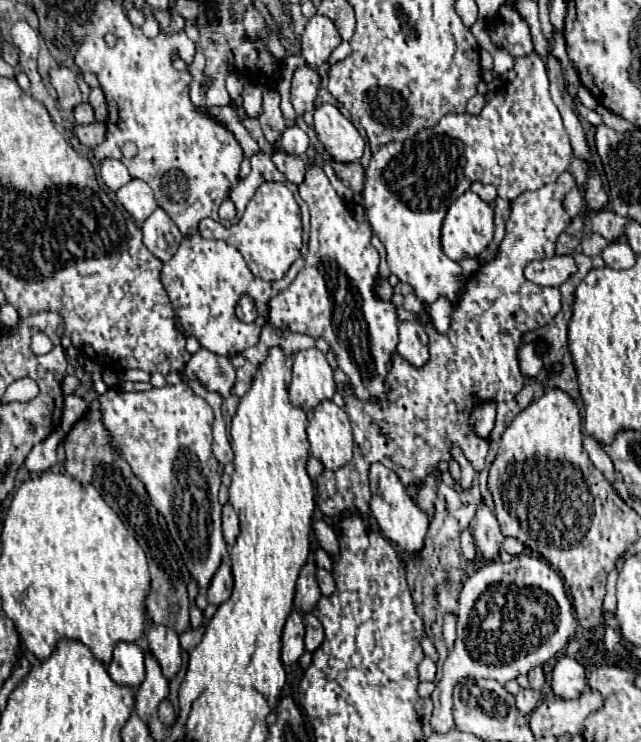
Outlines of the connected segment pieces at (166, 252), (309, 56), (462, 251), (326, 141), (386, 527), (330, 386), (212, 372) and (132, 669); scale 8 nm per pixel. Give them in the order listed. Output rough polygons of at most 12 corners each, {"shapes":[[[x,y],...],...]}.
{"shapes":[[[160,207],[144,221],[144,245],[160,261],[182,235]],[[314,15],[300,37],[302,57],[320,67],[342,43],[328,17]],[[470,189],[448,209],[442,251],[478,257],[494,237],[494,211]],[[330,103],[314,111],[314,129],[334,161],[358,161],[364,141]],[[382,463],[370,467],[370,511],[382,537],[418,553],[430,523]],[[294,355],[290,401],[310,413],[336,393],[326,355]],[[200,349],[184,367],[186,379],[230,395],[236,371],[228,357]],[[120,641],[108,673],[136,689],[144,679],[140,645]]]}

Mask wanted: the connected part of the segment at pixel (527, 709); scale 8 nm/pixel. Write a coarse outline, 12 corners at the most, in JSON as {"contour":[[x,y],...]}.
{"contour":[[520,691],[516,707],[528,715],[540,703],[540,691]]}

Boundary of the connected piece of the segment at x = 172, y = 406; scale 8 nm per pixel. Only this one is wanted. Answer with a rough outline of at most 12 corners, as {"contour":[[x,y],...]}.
{"contour":[[184,381],[98,401],[196,585],[222,557],[212,407]]}

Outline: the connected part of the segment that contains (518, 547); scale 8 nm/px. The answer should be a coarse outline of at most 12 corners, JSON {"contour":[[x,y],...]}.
{"contour":[[505,537],[502,549],[514,556],[525,549],[517,539]]}

